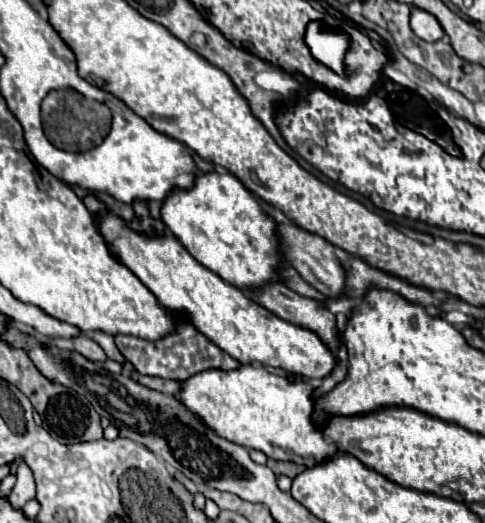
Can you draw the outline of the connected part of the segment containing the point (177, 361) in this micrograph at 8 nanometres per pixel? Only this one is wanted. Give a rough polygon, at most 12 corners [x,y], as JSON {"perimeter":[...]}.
{"perimeter":[[180,317],[148,341],[116,335],[120,353],[142,375],[186,381],[240,363]]}

